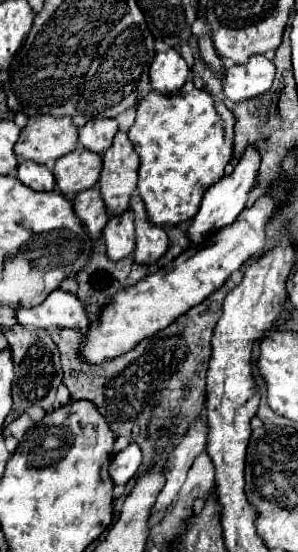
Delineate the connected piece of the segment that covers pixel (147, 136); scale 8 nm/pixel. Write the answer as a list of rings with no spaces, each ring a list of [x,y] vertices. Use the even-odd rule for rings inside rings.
[[[168,49],[156,53],[148,69],[150,85],[156,91],[150,91],[140,99],[136,121],[128,131],[128,137],[140,155],[138,191],[146,205],[148,219],[154,225],[178,225],[194,217],[202,195],[224,175],[224,167],[232,157],[232,139],[224,133],[224,123],[212,95],[194,87],[192,81],[186,81],[188,73],[190,67],[178,51]]]

